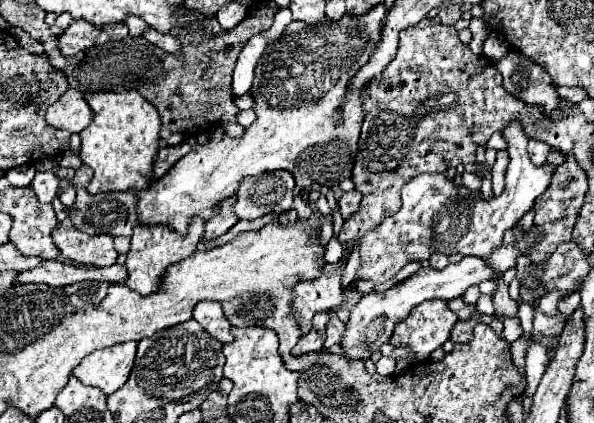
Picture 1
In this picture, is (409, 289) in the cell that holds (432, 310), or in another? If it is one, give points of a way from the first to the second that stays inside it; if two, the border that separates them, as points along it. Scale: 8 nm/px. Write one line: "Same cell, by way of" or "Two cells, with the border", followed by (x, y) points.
Two cells, with the border (390, 342), (397, 323), (408, 317), (409, 313), (417, 305), (435, 299), (449, 302)

